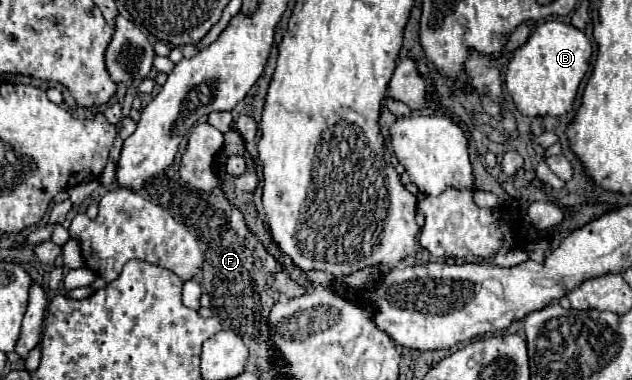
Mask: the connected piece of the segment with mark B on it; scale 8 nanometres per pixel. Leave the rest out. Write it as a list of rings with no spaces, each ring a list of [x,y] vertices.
[[[547,20],[539,24],[529,40],[515,50],[507,72],[505,86],[517,110],[527,118],[555,116],[561,118],[571,112],[579,84],[589,68],[593,48],[589,38],[571,24]]]

